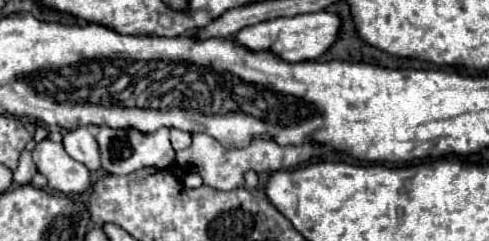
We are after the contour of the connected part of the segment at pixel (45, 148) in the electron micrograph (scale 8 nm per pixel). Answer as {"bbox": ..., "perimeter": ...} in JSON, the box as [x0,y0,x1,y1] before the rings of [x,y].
{"bbox":[31,139,91,197],"perimeter":[[[43,139],[37,143],[31,155],[37,171],[47,179],[49,189],[75,197],[91,187],[91,171],[83,163],[71,159],[61,143]]]}

